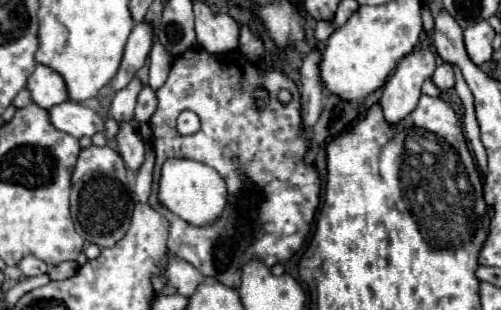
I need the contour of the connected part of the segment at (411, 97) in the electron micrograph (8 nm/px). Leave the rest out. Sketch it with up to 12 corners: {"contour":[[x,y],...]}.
{"contour":[[430,49],[410,51],[384,85],[380,105],[400,123],[436,69]]}

